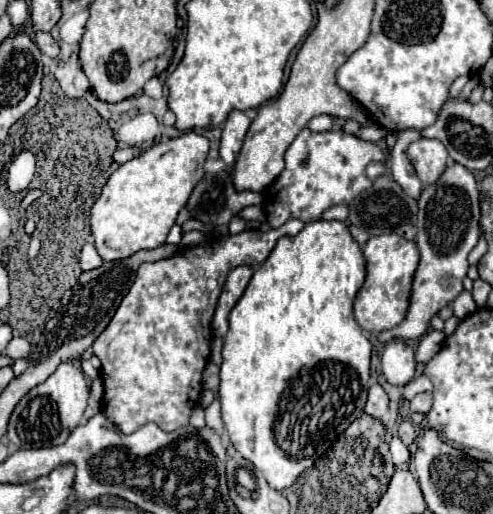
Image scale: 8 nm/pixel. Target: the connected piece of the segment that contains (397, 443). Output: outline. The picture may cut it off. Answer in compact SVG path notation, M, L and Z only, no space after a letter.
M397 435L389 441L389 453L391 453L391 461L393 461L395 467L401 467L401 465L409 463L411 458L409 449L401 443L401 439Z

